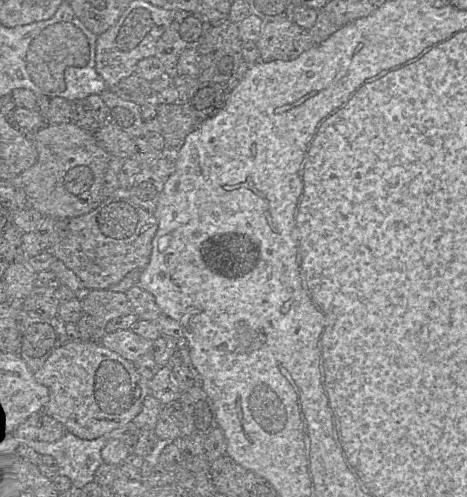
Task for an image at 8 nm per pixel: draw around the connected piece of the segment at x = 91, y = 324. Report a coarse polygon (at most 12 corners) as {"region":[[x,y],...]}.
{"region":[[90,290],[76,323],[81,341],[132,313],[126,293]]}

